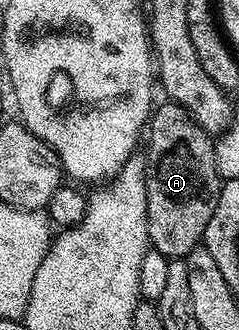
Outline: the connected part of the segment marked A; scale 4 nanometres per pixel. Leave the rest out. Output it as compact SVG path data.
M166 100L165 105L158 104L147 122L147 141L149 150L143 153L145 158L145 186L147 187L147 231L149 244L170 259L185 259L190 251L205 240L207 223L215 215L217 200L221 194L222 178L217 176L214 138L186 109L174 101Z

